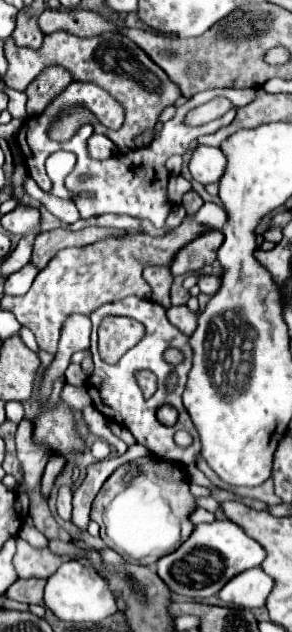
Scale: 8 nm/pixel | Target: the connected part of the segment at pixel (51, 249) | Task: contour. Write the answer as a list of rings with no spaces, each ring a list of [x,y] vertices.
[[[87,227],[81,231],[67,231],[67,229],[53,229],[47,233],[39,233],[33,245],[33,257],[31,263],[35,263],[39,269],[43,269],[51,257],[57,255],[57,251],[65,247],[85,247],[99,239],[105,239],[109,235],[121,235],[119,229],[105,229],[105,227]]]

